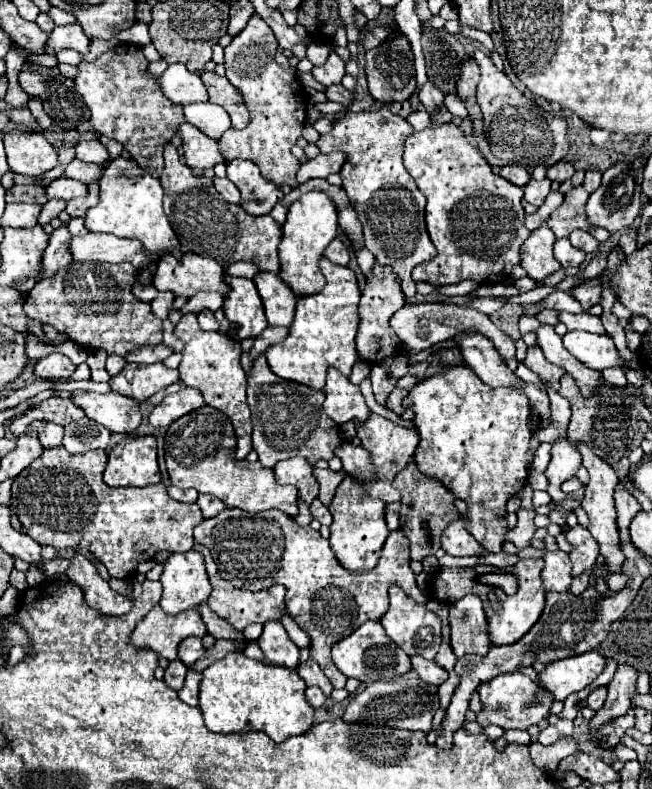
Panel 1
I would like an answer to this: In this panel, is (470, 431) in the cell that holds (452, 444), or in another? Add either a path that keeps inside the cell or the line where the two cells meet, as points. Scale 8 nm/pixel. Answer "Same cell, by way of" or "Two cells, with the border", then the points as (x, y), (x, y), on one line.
Same cell, by way of (453, 443)

